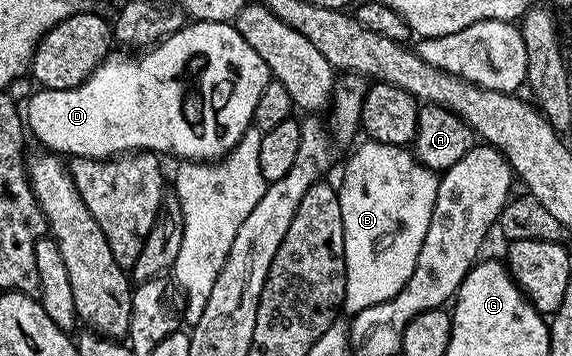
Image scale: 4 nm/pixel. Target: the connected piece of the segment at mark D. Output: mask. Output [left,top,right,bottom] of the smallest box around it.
[25,20,273,162]

